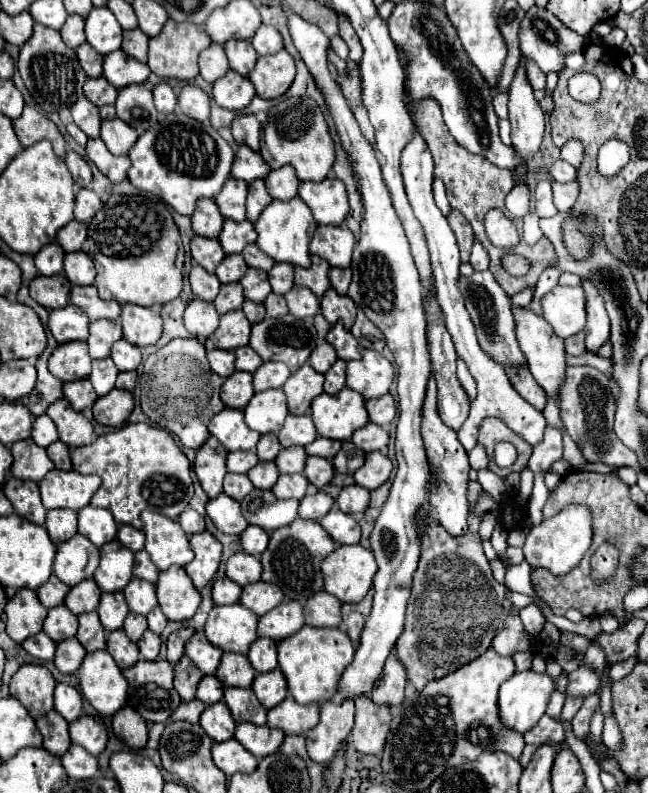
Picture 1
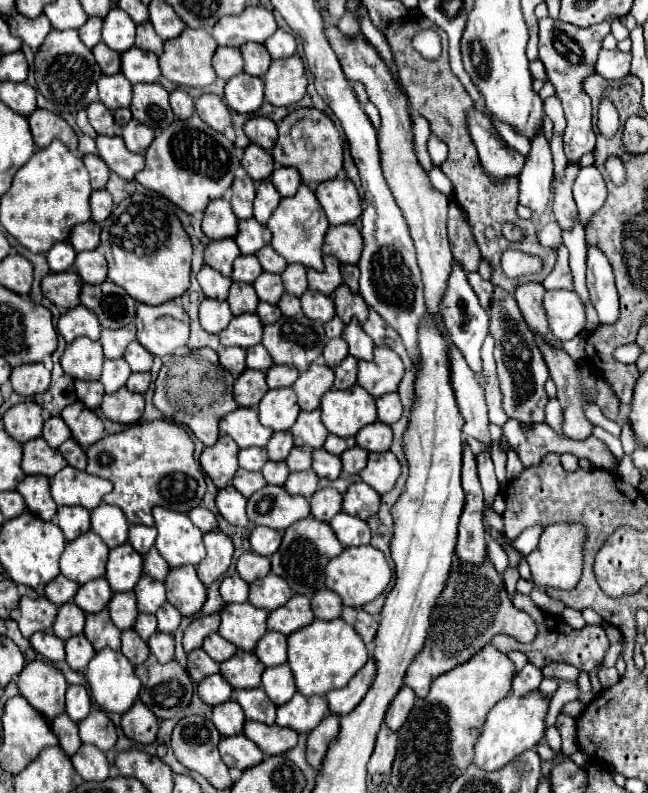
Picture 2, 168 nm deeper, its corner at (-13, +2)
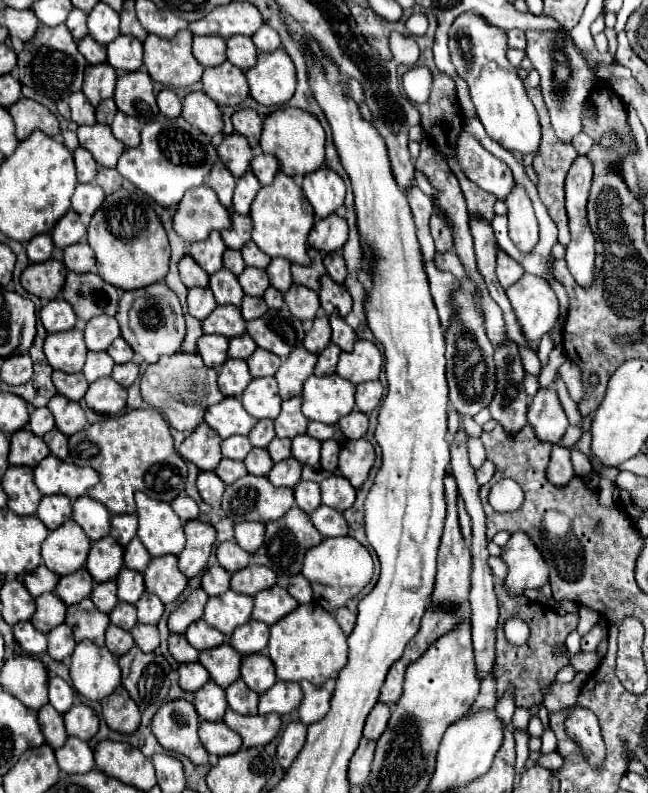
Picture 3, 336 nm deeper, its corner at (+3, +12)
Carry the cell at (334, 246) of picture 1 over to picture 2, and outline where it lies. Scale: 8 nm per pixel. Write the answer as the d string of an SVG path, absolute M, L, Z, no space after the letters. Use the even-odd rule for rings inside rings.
M330 225L322 247L326 255L334 255L340 263L356 263L360 249L364 249L364 241L360 241L360 229L356 225Z

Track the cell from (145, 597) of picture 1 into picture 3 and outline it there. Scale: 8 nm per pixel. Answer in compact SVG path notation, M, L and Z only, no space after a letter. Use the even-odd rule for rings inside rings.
M126 567L116 577L116 585L118 585L118 599L126 601L126 603L136 603L140 599L140 595L146 591L142 573L136 573Z

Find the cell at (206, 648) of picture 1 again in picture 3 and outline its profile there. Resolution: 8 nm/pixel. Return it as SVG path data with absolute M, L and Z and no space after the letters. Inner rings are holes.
M198 619L196 623L192 623L186 631L186 639L190 641L192 647L196 647L198 651L204 651L204 649L212 649L212 647L218 647L226 641L226 635L222 635L218 629L210 627L204 619Z

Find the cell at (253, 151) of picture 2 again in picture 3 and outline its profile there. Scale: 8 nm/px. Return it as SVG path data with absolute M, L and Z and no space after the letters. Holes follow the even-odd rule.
M238 133L226 135L222 143L216 147L216 151L218 151L218 159L224 161L224 165L232 171L232 175L236 175L236 179L244 175L244 171L250 167L250 161L254 157L248 141Z

